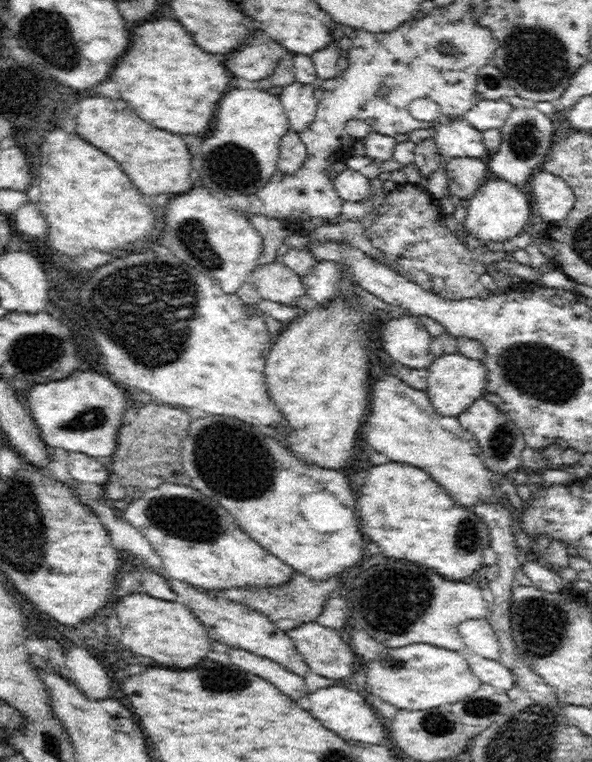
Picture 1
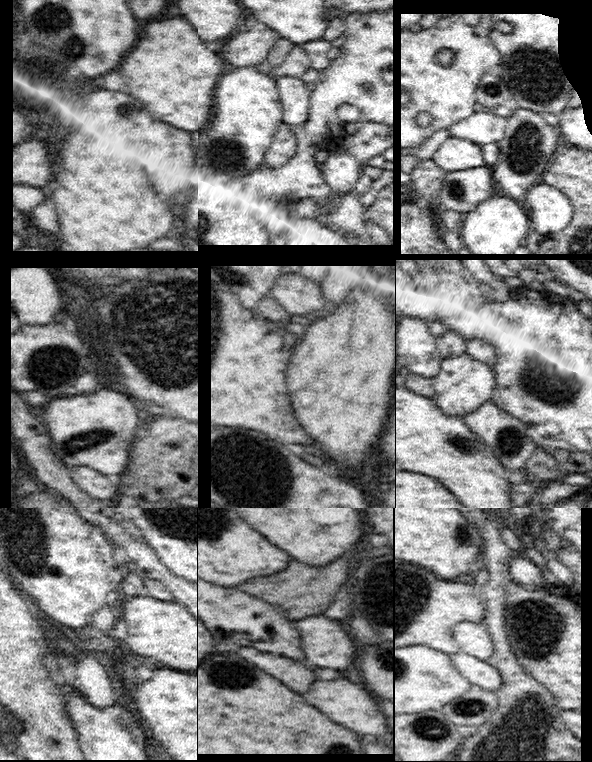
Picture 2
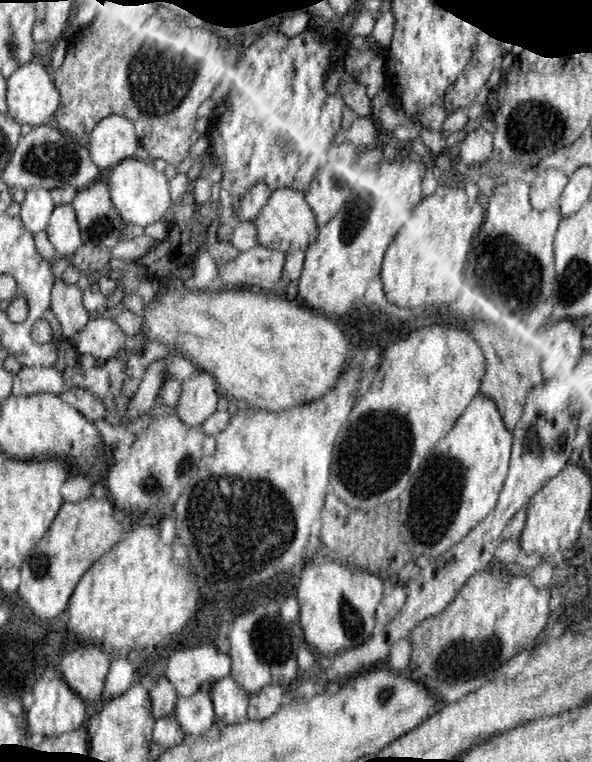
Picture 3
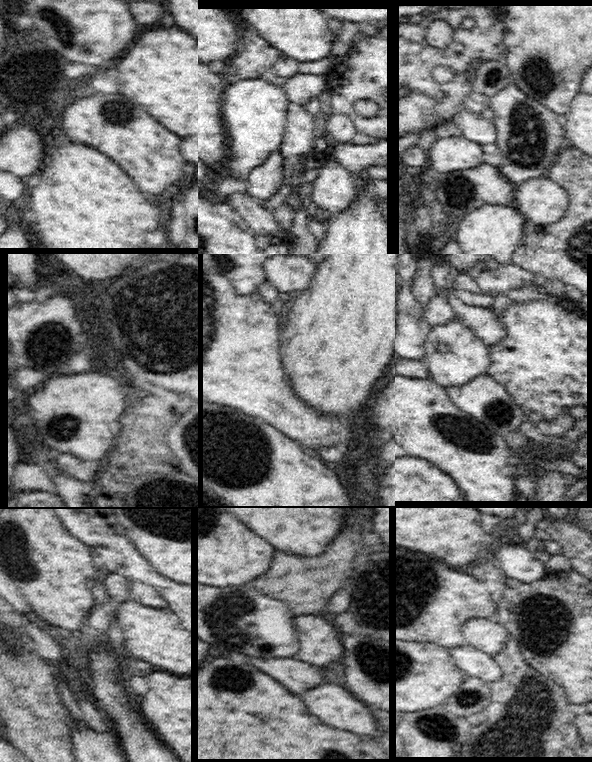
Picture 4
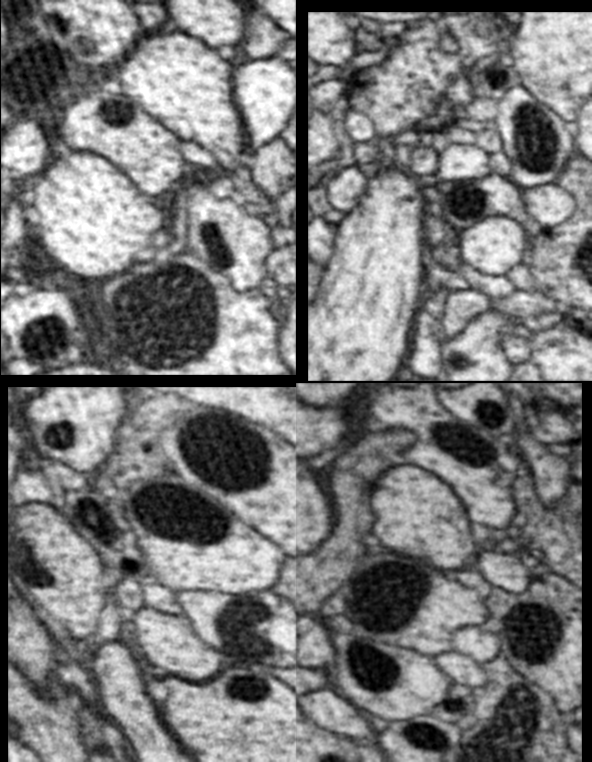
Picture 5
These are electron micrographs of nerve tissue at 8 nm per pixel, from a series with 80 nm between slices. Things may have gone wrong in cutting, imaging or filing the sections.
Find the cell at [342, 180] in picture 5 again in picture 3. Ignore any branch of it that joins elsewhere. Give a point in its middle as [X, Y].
[103, 338]

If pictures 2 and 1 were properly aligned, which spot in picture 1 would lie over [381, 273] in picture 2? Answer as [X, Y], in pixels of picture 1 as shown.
[375, 261]

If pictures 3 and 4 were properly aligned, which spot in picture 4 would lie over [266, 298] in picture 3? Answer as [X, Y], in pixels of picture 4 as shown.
[388, 346]

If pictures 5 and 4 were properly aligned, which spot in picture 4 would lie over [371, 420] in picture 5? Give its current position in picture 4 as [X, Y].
[386, 416]

